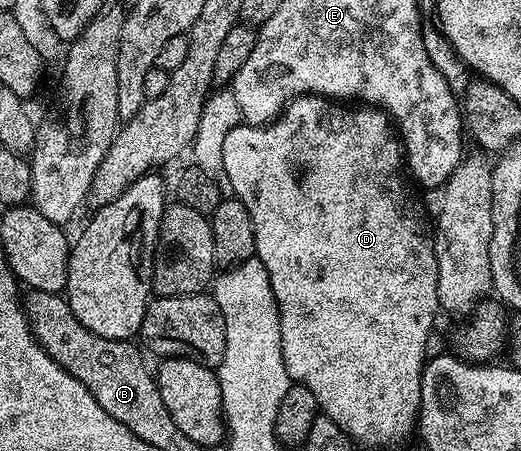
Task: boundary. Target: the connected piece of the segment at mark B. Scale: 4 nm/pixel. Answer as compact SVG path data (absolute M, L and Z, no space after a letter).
M29 291L24 294L23 304L29 330L41 345L41 350L63 371L79 379L79 383L83 383L95 403L99 403L99 407L103 407L103 411L107 411L111 419L123 423L123 427L133 433L145 435L157 413L159 417L157 382L151 369L145 366L144 359L137 357L137 349L133 343L103 339L87 331L87 327L83 327L79 319L75 319L64 296Z

